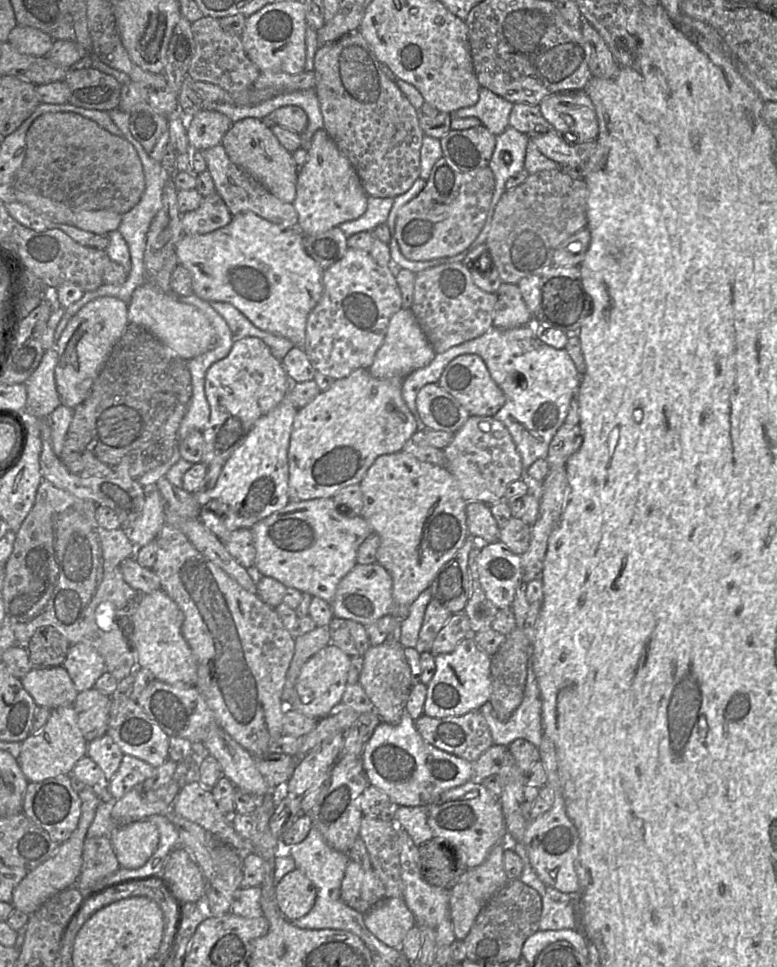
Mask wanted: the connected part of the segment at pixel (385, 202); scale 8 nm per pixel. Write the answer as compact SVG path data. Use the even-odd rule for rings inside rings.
M368 195L365 213L355 220L343 222L338 227L347 237L361 231L373 231L379 224L386 223L393 202L392 197Z

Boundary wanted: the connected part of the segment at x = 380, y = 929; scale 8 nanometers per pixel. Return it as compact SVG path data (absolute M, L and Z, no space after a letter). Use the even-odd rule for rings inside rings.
M387 898L364 915L366 928L384 944L400 948L416 918L403 898Z

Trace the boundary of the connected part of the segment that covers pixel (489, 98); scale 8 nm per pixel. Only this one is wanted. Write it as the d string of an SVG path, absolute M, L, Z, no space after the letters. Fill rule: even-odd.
M480 86L479 99L471 107L452 112L452 117L478 118L494 136L500 135L509 126L513 104Z

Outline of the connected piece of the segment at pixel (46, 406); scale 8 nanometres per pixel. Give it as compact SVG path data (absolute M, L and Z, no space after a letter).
M50 348L34 372L24 382L27 400L22 411L24 414L47 418L61 405L55 383L55 367L58 360L57 348Z

